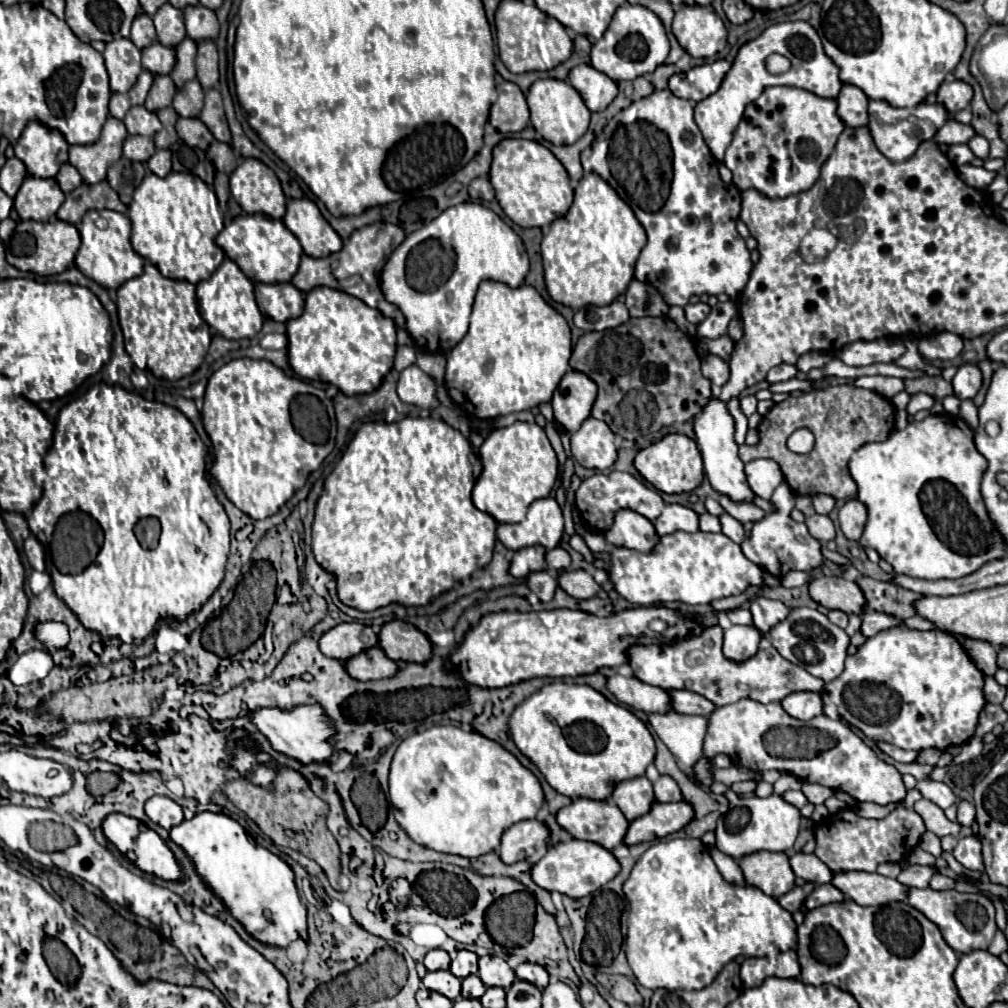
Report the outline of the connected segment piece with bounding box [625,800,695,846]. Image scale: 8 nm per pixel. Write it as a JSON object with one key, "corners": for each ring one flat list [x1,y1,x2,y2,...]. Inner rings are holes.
{"corners":[[685,800,671,802,671,804,655,802,651,806,651,812,647,812,643,818,637,818,635,822,631,822,625,844,631,846,631,844,639,844,639,842,665,838,665,836,675,834,681,828,685,828,693,818,695,818,695,810]]}

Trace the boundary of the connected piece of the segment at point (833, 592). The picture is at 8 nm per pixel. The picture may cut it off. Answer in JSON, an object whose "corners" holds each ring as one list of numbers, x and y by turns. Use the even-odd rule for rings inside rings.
{"corners":[[821,576,809,584,811,598,827,610,841,610,847,614,861,614,867,606,863,590,841,576]]}

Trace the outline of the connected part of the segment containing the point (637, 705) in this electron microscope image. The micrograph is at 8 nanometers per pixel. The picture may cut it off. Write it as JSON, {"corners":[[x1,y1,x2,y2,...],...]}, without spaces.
{"corners":[[611,674,607,678,607,688,615,698,635,710,647,714,667,714,671,710,671,694,663,688,649,686,639,678,625,678,621,674]]}

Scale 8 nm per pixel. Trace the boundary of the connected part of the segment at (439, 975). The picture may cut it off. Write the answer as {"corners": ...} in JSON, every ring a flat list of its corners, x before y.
{"corners":[[449,970,427,972,427,976,423,978,423,984,425,984,425,988,439,992,453,1002,457,998,461,998,461,980,457,976,453,976]]}

